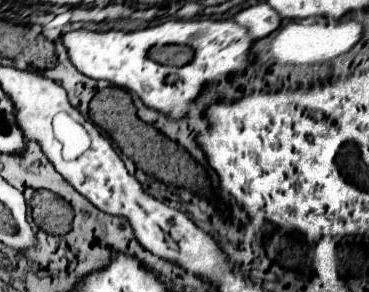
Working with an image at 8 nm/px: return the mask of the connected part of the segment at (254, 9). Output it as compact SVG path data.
M254 4L250 8L240 10L234 16L234 22L248 28L252 38L264 38L280 26L280 16L268 4Z

